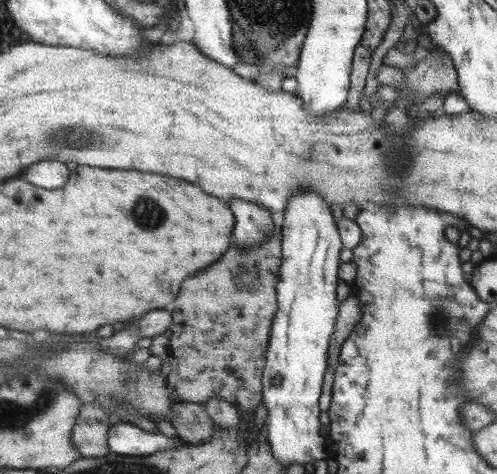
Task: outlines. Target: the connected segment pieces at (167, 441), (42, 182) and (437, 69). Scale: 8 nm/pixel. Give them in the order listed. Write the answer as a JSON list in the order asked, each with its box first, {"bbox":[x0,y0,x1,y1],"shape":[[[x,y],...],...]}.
[{"bbox":[111,422,182,456],"shape":[[[115,422],[111,428],[111,450],[126,456],[150,456],[169,448],[182,446],[179,437],[171,438],[160,431],[149,432],[131,422]]]},{"bbox":[22,161,71,189],"shape":[[[44,161],[30,166],[22,176],[42,188],[50,189],[64,188],[69,183],[71,173],[65,162]]]},{"bbox":[375,46,459,103],"shape":[[[436,46],[431,51],[424,59],[419,60],[414,68],[408,70],[408,76],[404,76],[406,84],[402,83],[401,90],[379,85],[375,91],[378,94],[378,98],[392,103],[400,97],[408,97],[412,102],[420,102],[420,100],[424,100],[433,94],[440,94],[442,98],[446,98],[448,94],[459,94],[458,74],[451,56],[442,50],[442,47]]]}]

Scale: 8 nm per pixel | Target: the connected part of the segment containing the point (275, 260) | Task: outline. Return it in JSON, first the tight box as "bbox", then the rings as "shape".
{"bbox":[168,225,282,412],"shape":[[[277,225],[275,232],[256,248],[249,250],[241,250],[239,246],[234,246],[232,241],[232,250],[228,250],[228,254],[224,254],[224,258],[216,264],[212,264],[208,270],[200,271],[198,276],[194,275],[184,282],[184,290],[180,290],[180,296],[176,298],[174,306],[170,306],[170,313],[173,321],[170,330],[173,332],[169,338],[171,344],[169,346],[171,356],[171,372],[168,375],[168,387],[170,393],[175,395],[182,402],[201,403],[210,400],[212,397],[223,398],[226,402],[235,406],[241,412],[255,412],[256,406],[263,398],[263,370],[266,366],[266,354],[270,346],[271,326],[274,324],[275,314],[278,312],[278,282],[280,278],[280,266],[282,264],[282,226]]]}

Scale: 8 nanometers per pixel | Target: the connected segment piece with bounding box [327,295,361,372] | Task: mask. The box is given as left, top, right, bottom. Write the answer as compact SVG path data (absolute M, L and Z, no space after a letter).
M348 296L340 305L339 322L335 325L335 333L331 336L330 356L327 360L329 368L334 372L339 363L342 345L346 342L347 336L353 332L360 317L360 305L356 297Z

